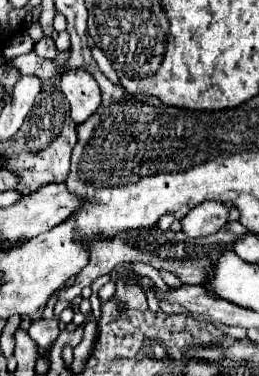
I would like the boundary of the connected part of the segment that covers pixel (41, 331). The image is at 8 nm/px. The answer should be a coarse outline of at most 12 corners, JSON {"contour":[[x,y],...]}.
{"contour":[[35,319],[29,335],[37,343],[41,357],[61,329],[57,319]]}

